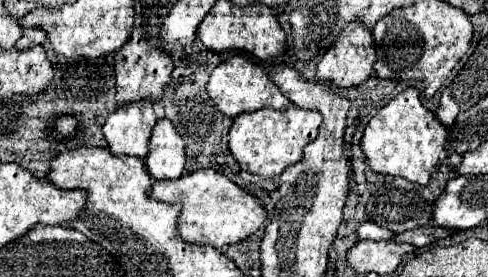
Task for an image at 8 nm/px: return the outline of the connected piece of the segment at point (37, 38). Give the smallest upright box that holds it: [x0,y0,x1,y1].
[17,28,45,48]

